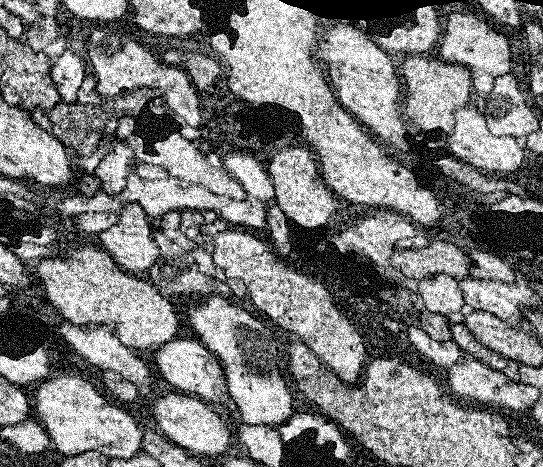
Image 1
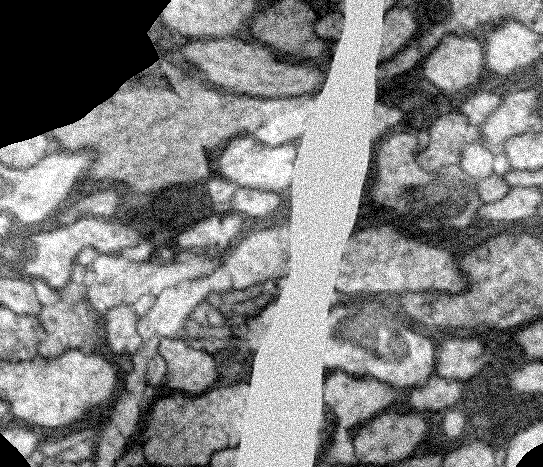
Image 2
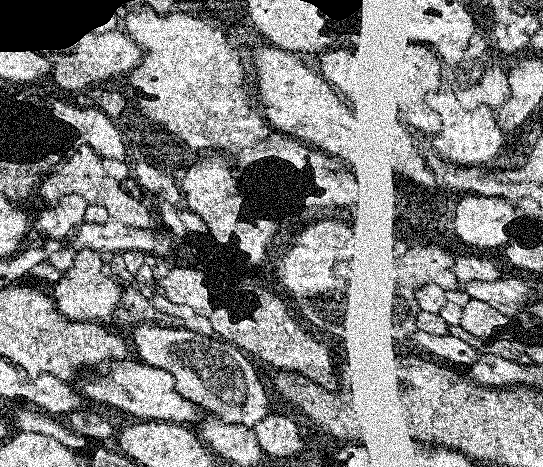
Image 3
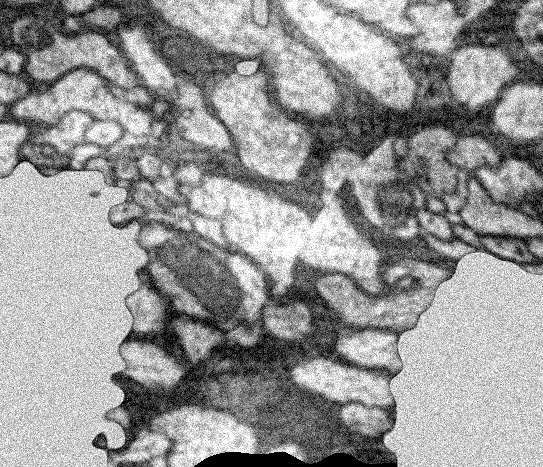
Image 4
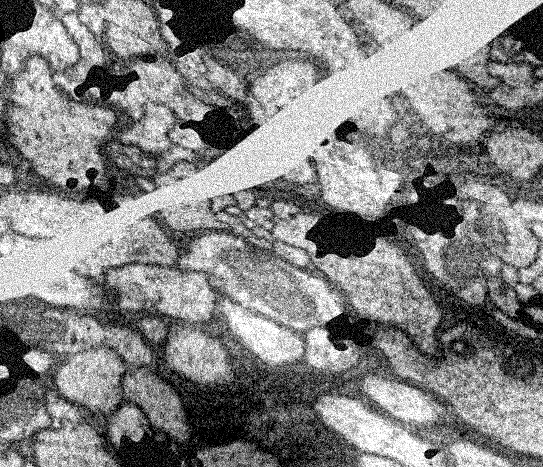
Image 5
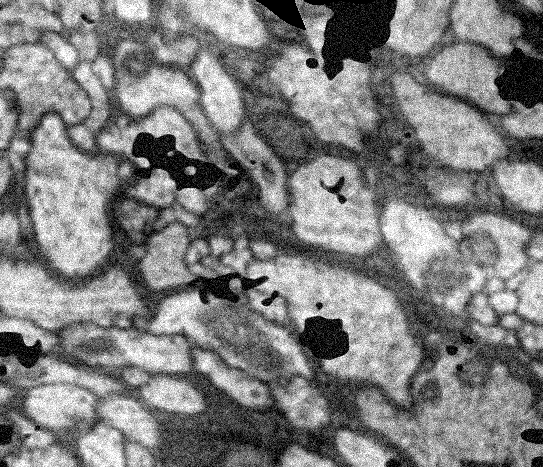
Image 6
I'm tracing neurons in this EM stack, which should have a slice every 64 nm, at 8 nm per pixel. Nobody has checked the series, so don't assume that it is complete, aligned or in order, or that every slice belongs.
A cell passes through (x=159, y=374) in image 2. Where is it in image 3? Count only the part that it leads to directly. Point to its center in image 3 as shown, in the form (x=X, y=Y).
(x=64, y=258)

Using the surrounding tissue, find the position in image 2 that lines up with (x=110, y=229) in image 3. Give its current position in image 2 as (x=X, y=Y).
(x=167, y=303)

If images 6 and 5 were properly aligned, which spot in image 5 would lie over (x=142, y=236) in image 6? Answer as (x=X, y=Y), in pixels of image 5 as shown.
(x=153, y=173)

